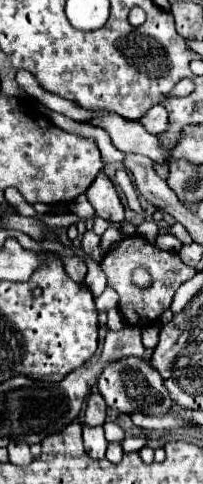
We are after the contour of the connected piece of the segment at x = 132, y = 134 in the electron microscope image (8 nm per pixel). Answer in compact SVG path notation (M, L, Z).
M94 113L90 123L106 129L112 137L114 147L120 149L122 153L138 153L150 157L156 163L168 163L160 139L156 135L150 135L138 121L128 121L114 113L112 115Z

